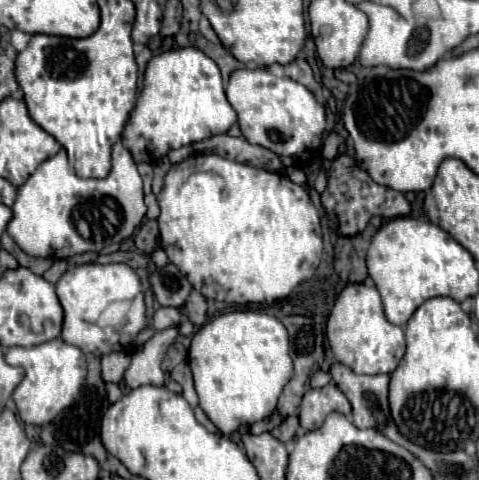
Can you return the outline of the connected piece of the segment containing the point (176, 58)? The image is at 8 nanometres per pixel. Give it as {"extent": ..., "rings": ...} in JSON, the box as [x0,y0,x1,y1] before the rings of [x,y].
{"extent":[122,48,236,164],"rings":[[[176,48],[148,62],[142,90],[122,134],[122,144],[126,144],[136,162],[156,164],[156,160],[164,158],[170,150],[228,132],[234,122],[236,112],[226,100],[216,62],[198,48]]]}

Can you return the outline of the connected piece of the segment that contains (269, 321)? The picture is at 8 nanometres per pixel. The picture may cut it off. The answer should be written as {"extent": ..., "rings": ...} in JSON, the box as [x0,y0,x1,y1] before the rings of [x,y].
{"extent":[188,310,292,436],"rings":[[[261,310],[231,311],[206,322],[192,336],[188,360],[194,376],[194,386],[200,398],[200,408],[224,436],[232,436],[234,432],[238,432],[240,426],[250,426],[268,418],[276,410],[278,396],[282,394],[284,386],[292,376],[288,332],[280,320]]]}

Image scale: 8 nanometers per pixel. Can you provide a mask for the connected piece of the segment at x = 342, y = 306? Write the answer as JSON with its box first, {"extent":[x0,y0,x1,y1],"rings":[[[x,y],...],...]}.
{"extent":[326,282,404,374],"rings":[[[366,282],[342,288],[342,294],[338,294],[328,316],[326,336],[334,358],[356,374],[390,374],[404,356],[404,330],[386,320],[376,286]]]}

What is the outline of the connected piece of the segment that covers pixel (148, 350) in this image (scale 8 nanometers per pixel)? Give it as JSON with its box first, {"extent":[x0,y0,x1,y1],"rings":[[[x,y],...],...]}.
{"extent":[124,328,178,388],"rings":[[[168,328],[162,332],[156,332],[142,348],[142,352],[132,356],[130,366],[124,372],[124,384],[128,388],[138,388],[142,384],[154,384],[162,386],[164,384],[164,370],[162,370],[162,360],[174,338],[178,336],[176,328]]]}

